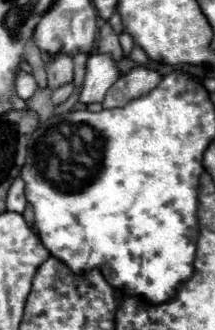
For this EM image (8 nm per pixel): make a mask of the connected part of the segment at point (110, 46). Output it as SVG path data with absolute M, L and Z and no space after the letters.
M105 23L105 25L101 27L99 39L97 39L97 47L99 47L99 53L111 55L115 61L121 61L121 59L123 59L123 51L121 51L117 33L111 29L109 23Z

